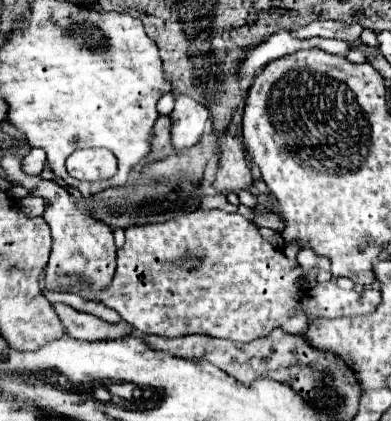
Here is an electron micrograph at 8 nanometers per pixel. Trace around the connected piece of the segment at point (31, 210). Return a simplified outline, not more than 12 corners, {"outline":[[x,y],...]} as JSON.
{"outline":[[26,196],[20,208],[26,216],[42,216],[44,199]]}

